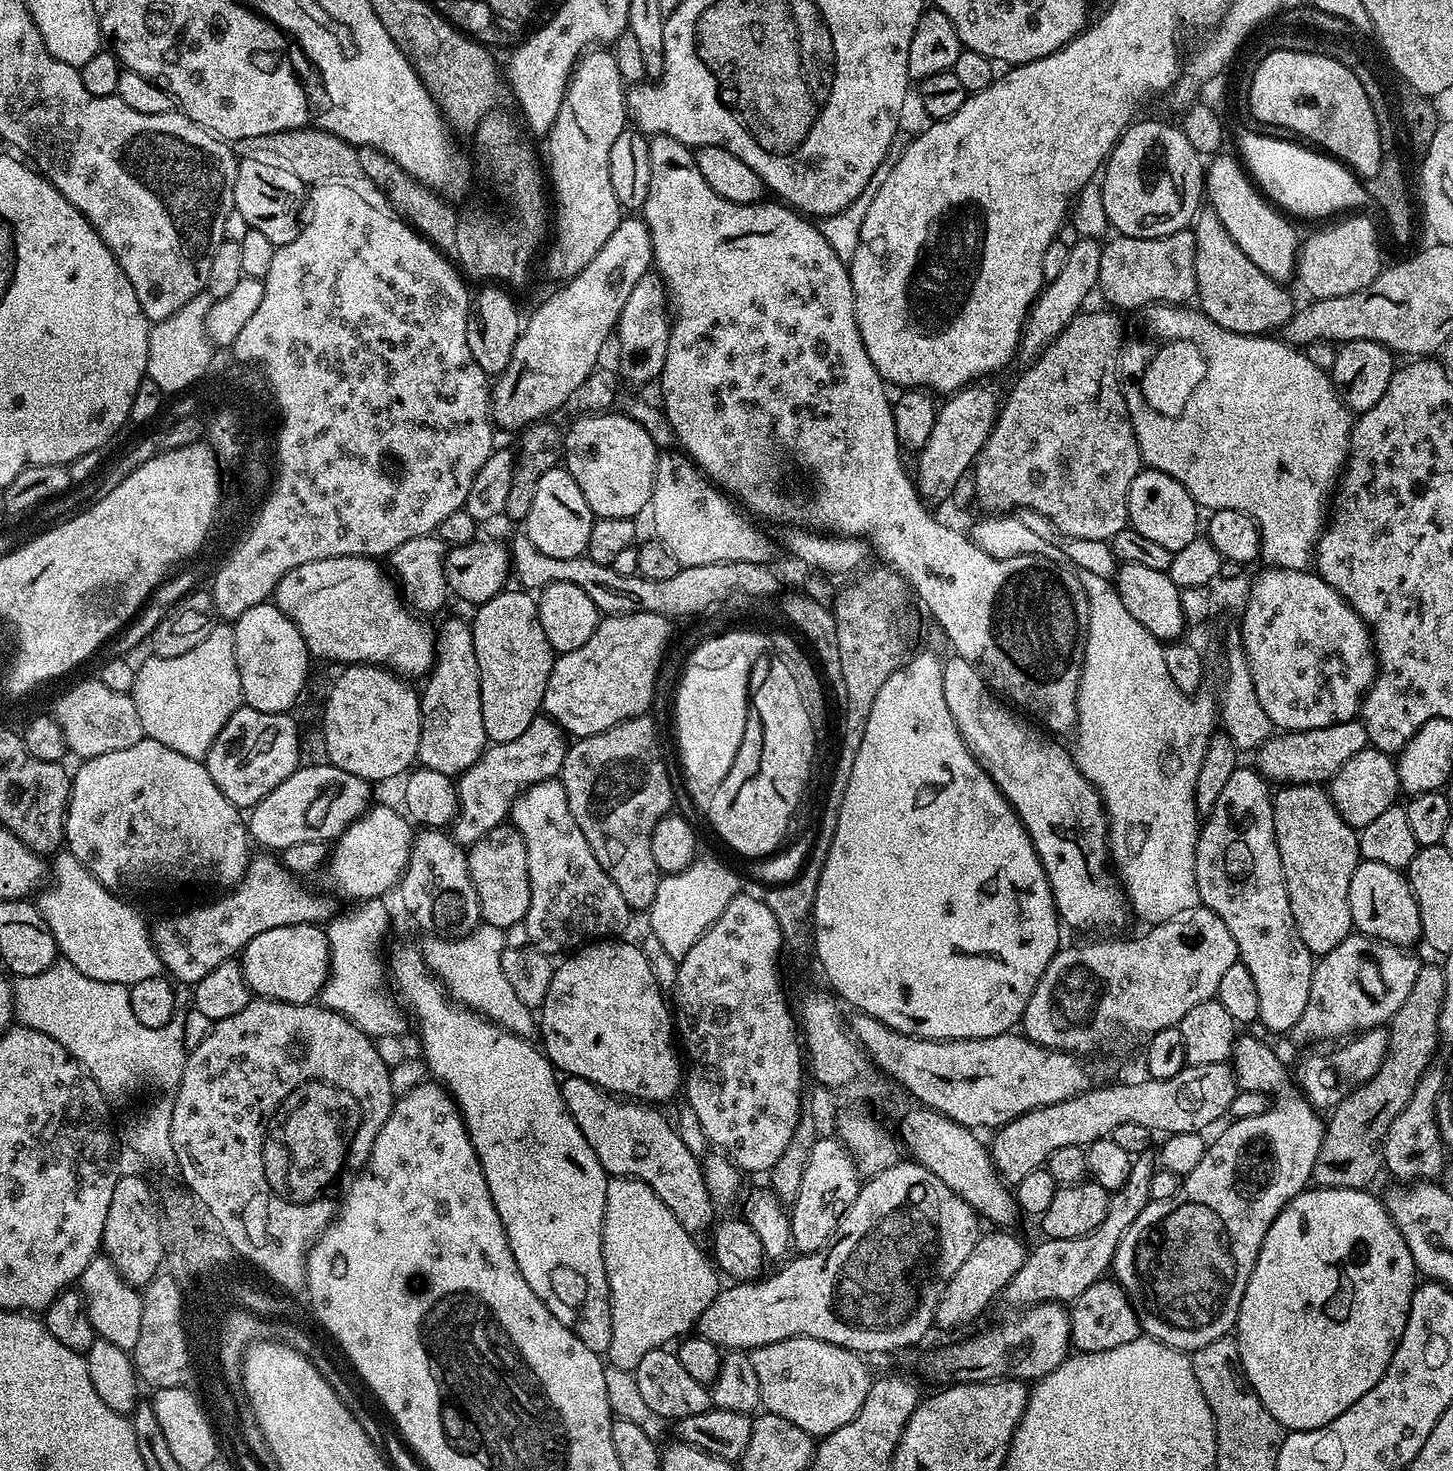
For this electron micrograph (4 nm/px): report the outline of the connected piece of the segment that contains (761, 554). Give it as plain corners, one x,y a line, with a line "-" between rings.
672,450
669,456
661,455
656,461
656,477
652,487
652,524
656,527
655,539
662,541
666,550
678,558
681,566
702,566
703,564
726,564
733,560
750,562
751,564
768,564
772,559
772,544
751,524
751,519
746,520
739,516
730,505
729,501
710,483
703,472
688,459
687,455

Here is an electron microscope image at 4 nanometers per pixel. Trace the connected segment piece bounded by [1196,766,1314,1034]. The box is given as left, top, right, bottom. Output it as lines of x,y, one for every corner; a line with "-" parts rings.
1236,767
1222,794
1218,794
1218,802
1214,802
1212,811
1207,813
1203,821
1200,838
1196,842
1196,885
1201,905
1226,922
1238,946
1239,963
1244,964
1250,974
1254,974
1254,986
1258,986
1259,1023
1265,1024
1272,1032
1288,1034
1298,1018
1302,1018
1302,1010
1306,1010
1314,957
1306,942
1302,942
1302,934
1298,934
1294,914
1290,914
1284,867
1274,834
1272,797
1269,781
1255,767

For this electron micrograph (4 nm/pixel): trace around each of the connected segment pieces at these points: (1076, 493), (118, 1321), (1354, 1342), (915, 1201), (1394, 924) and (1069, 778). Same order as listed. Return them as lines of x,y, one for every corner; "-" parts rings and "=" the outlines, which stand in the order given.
1081,311
1064,327
1062,334
1054,338
1048,347
1031,361
1032,364
1016,380
1012,393
1007,393
1000,407
1000,415
996,417
996,425
992,433
986,438
980,452
976,455
974,465
974,479
976,482
976,500
984,510
1020,510
1016,508
1029,508
1040,516
1045,516
1058,531
1064,536
1073,536
1076,540
1104,540
1111,541
1121,530
1129,527
1128,523
1128,495
1130,494
1130,482
1142,470
1140,459
1140,447
1136,441
1136,435
1132,429
1132,419
1128,417
1128,403
1124,401
1122,385
1118,379
1118,361
1120,353
1126,343
1124,336
1124,324
1119,320
1117,313
=
97,1254
90,1266
82,1270
78,1291
84,1297
84,1305
88,1307
88,1317
97,1337
106,1342
114,1342
114,1346
119,1348
132,1350
141,1333
143,1295
133,1285
127,1284
122,1274
118,1274
112,1259
=
1309,1187
1297,1194
1274,1218
1270,1230
1266,1230
1266,1238
1260,1247
1254,1270
1250,1274
1250,1282
1246,1282
1246,1294
1242,1294
1242,1306
1238,1310
1238,1318
1234,1335
1238,1342
1238,1354
1242,1362
1242,1370
1254,1386
1254,1394
1278,1418
1278,1422
1288,1432
1305,1432
1326,1426
1338,1418
1354,1402
1362,1398
1384,1376
1386,1366
1390,1366
1390,1358
1406,1330
1408,1311
1412,1305
1412,1294
1418,1287
1416,1263
1410,1254
1410,1246
1406,1246
1406,1238
1398,1230
1398,1226
1390,1218
1388,1209
1379,1195
1371,1196
1371,1191
1363,1188
1318,1188
=
905,1158
903,1160
888,1165
886,1170
867,1177
861,1183
860,1192
842,1214
842,1218
838,1222
834,1234
830,1234
826,1246
813,1252
793,1255
793,1260
785,1268
778,1269
769,1280
760,1278
755,1282
732,1282
729,1283
729,1288
728,1285
721,1287
714,1300
710,1302
710,1306
706,1306
706,1310
698,1313
695,1331
702,1338
717,1344
721,1350
751,1350
774,1342
782,1342
786,1338
794,1338
795,1336
818,1338
822,1342
830,1342
843,1348
849,1348
857,1354
896,1352
899,1348
908,1348
911,1344
918,1343
927,1334
928,1327
930,1329
933,1327
936,1307
950,1282
950,1278
954,1278
954,1274
958,1274
958,1266
962,1266
962,1262
966,1262
966,1258
970,1258
970,1250
974,1250
974,1246
980,1240
982,1220
957,1192
950,1190
950,1186
946,1186
946,1182
942,1182
942,1178
938,1178
933,1172
926,1170
926,1166
917,1164
911,1159
=
1363,861
1354,870
1354,878
1350,878
1348,901
1352,926
1357,933
1401,946
1412,946
1408,944
1421,939
1418,902
1401,869
1382,866
1382,862
=
955,654
950,658
945,661
943,670
946,706
950,706
950,714
954,714
954,722
966,746
972,752
972,757
988,771
992,781
1000,787
1000,792
1011,802
1012,808
1024,824
1024,829
1036,847
1038,858
1048,875
1056,903
1056,913
1059,914
1061,921
1072,928
1122,927
1128,916
1130,917
1130,905
1124,885
1110,863
1108,813
1100,793
1077,770
1076,762
1067,747
1064,749
1062,745
1047,740
1052,738
1045,735
1039,727
1031,728
1023,715
1001,703
982,679
980,672
970,666
965,659

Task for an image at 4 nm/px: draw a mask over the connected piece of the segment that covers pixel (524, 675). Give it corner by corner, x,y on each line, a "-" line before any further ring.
505,590
479,605
470,616
472,637
474,638
474,658
478,658
478,674
480,675
480,693
482,694
482,726
486,726
486,734
492,744
514,742
518,734
523,734
526,726
541,715
546,682
550,678
550,670
554,666
557,653
553,652
546,638
546,630
542,630
542,622
538,618
536,600
527,591

